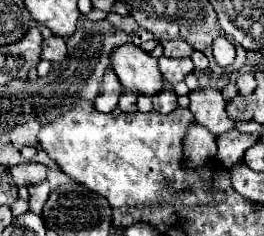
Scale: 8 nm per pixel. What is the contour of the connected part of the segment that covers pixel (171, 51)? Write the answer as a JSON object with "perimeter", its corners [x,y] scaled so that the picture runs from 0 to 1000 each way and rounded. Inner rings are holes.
{"perimeter":[[[667,165],[667,174],[606,174],[621,233],[629,242],[720,242],[727,233],[727,199],[712,199],[712,182]]]}

